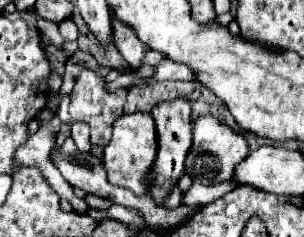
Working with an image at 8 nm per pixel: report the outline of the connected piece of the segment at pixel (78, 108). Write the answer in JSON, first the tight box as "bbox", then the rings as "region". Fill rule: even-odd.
{"bbox":[69,68,127,146],"region":[[[83,68],[77,76],[75,88],[71,92],[71,104],[69,104],[69,114],[73,120],[83,120],[91,126],[91,144],[101,144],[105,146],[111,138],[111,126],[113,122],[123,116],[123,106],[125,106],[125,98],[127,98],[127,88],[119,88],[109,92],[105,88],[105,78],[101,74],[97,74],[91,68]]]}

